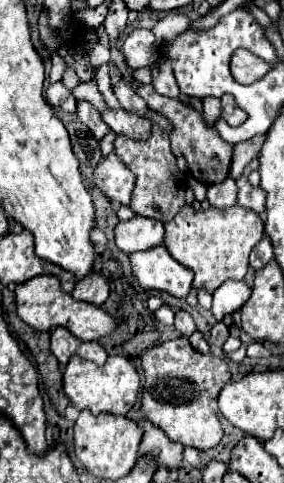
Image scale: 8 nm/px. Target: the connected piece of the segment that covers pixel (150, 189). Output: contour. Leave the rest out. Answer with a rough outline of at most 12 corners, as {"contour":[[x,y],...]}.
{"contour":[[168,133],[116,137],[114,153],[136,175],[130,207],[170,221],[186,205],[186,177]]}

